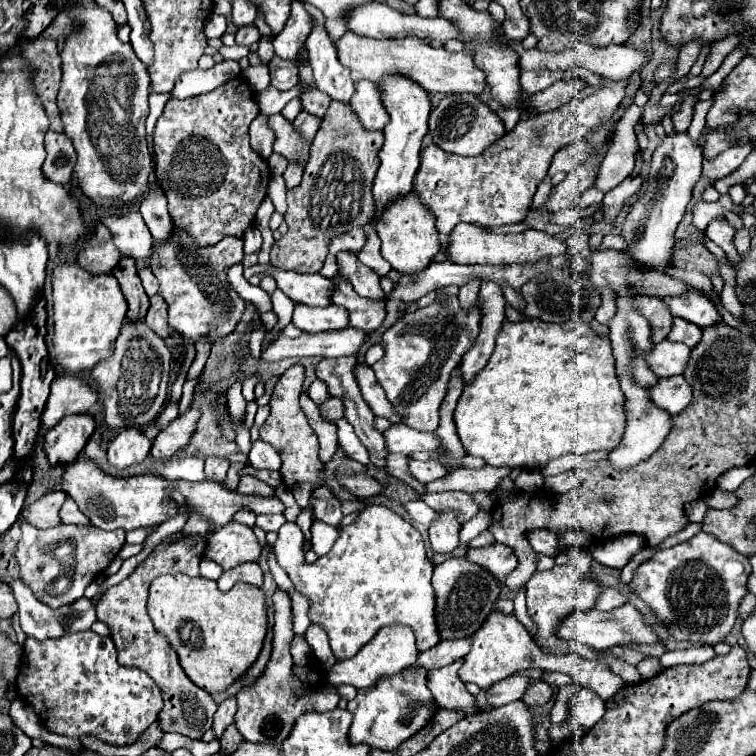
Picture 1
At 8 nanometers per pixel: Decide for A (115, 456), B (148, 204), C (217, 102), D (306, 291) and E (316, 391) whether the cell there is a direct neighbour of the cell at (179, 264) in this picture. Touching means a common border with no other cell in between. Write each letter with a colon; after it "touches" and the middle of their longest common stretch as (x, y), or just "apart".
A: apart
B: touches (168, 239)
C: touches (206, 245)
D: apart
E: apart

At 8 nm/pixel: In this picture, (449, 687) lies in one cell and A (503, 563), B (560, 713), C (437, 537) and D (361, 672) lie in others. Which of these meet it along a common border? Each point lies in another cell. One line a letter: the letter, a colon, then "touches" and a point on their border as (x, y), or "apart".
A: apart
B: apart
C: apart
D: apart

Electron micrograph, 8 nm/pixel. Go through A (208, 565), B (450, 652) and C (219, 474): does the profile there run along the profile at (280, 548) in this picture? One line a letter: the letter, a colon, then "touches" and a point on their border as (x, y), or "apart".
A: apart
B: touches (429, 648)
C: apart

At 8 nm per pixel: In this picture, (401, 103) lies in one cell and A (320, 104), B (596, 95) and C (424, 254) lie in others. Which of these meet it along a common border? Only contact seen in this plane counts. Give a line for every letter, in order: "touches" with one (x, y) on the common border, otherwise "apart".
A: apart
B: touches (417, 169)
C: touches (393, 202)

